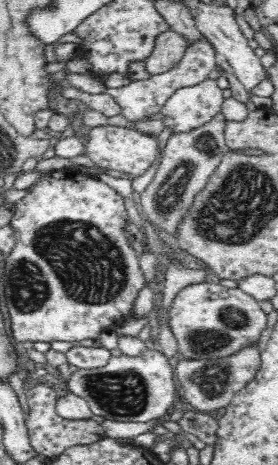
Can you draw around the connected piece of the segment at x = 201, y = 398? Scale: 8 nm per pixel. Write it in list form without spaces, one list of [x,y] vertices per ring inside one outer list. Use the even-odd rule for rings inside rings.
[[[248,345],[233,355],[216,358],[215,360],[187,359],[174,362],[174,371],[177,381],[180,382],[180,395],[183,406],[193,408],[198,412],[215,414],[220,407],[232,403],[234,394],[240,391],[248,382],[251,382],[260,367],[260,347]]]

